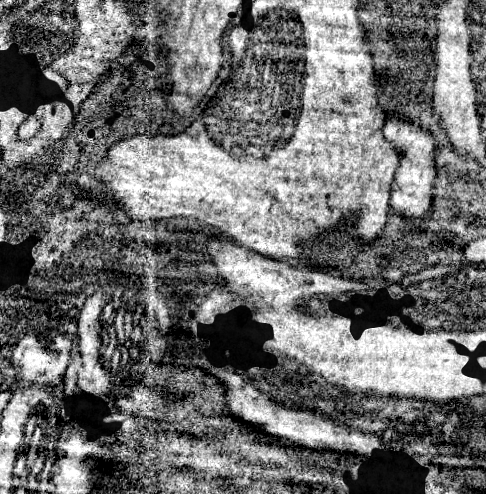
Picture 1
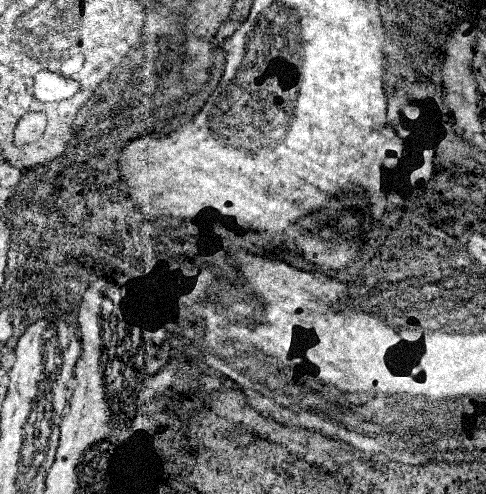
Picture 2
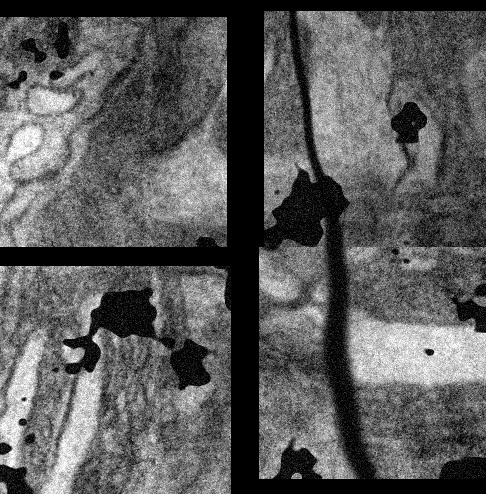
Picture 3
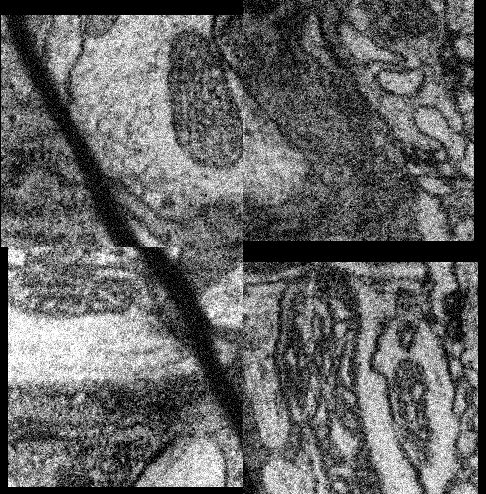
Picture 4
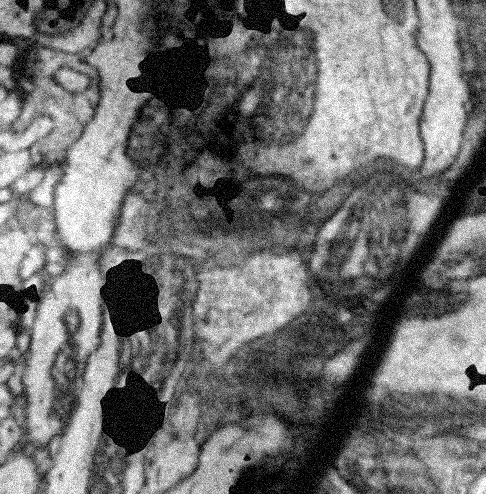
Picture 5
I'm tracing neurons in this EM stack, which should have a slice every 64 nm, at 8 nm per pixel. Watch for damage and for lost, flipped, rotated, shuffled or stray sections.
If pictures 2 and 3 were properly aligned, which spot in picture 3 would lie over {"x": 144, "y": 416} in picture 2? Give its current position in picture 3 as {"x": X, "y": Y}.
{"x": 150, "y": 431}

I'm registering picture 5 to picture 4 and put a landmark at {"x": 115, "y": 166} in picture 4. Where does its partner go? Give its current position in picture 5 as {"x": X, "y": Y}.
{"x": 374, "y": 153}

